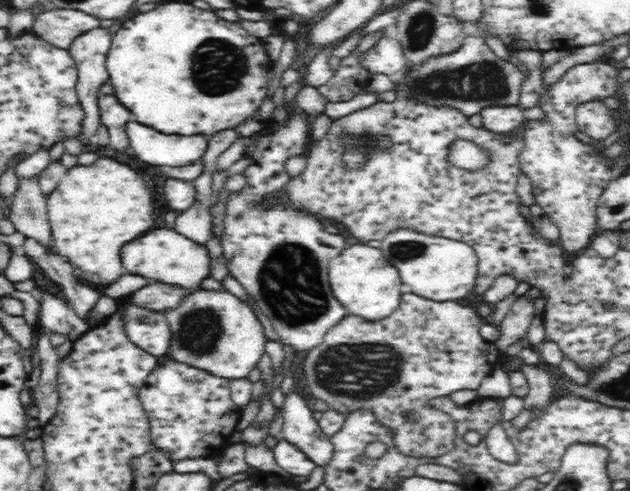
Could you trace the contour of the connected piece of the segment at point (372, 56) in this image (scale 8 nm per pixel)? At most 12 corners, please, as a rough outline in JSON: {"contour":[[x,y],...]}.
{"contour":[[382,36],[364,57],[372,73],[399,73],[408,64],[393,36]]}

